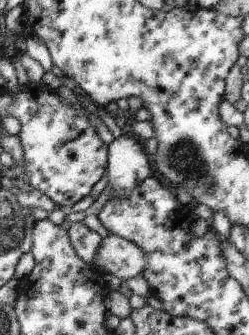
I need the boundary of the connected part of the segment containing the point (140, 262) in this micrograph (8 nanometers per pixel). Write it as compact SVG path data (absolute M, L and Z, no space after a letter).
M110 233L102 238L94 265L101 274L113 274L127 281L142 274L146 268L146 254L134 242Z

